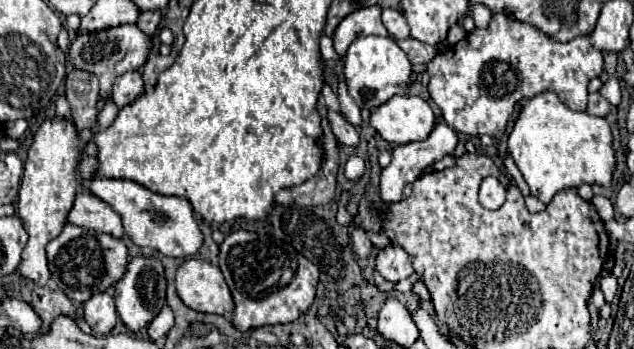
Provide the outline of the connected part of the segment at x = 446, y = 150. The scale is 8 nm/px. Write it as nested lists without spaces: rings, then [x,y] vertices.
[[[438,123],[426,141],[408,143],[408,145],[398,145],[398,147],[392,151],[392,163],[390,163],[386,169],[382,169],[382,177],[380,177],[380,199],[382,199],[384,203],[406,199],[406,197],[410,195],[412,183],[418,179],[418,175],[420,175],[424,169],[432,167],[432,165],[434,165],[436,161],[440,161],[442,157],[454,155],[456,145],[458,145],[458,135],[456,135],[456,131],[450,129],[446,123]]]

